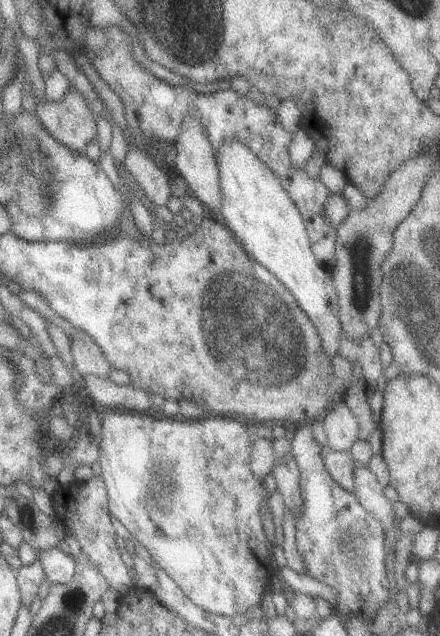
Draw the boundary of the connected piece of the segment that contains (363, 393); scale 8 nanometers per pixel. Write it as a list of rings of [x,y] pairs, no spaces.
[[[353,362],[353,368],[350,380],[345,383],[341,402],[346,404],[346,407],[356,418],[358,426],[357,439],[368,441],[369,434],[371,434],[377,426],[372,421],[371,411],[369,411],[366,400],[369,391],[368,386],[364,382],[364,378],[356,362]]]

